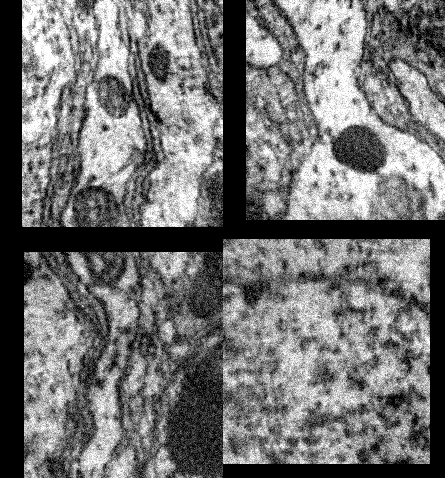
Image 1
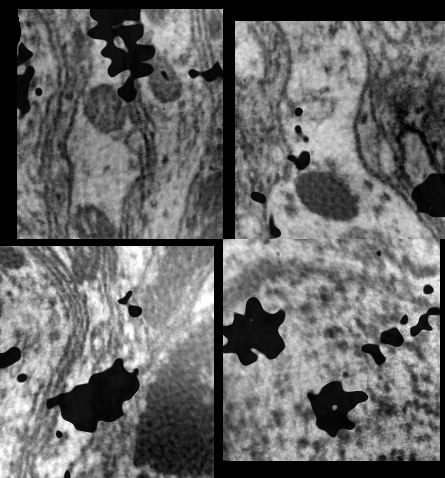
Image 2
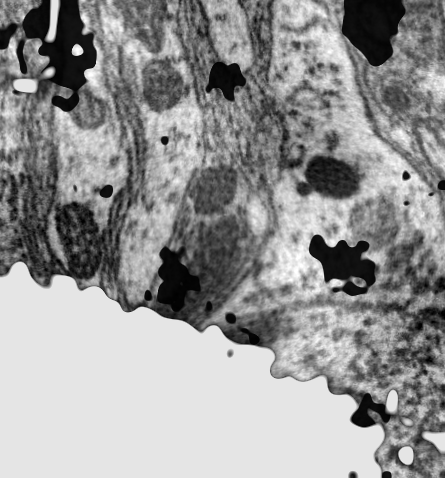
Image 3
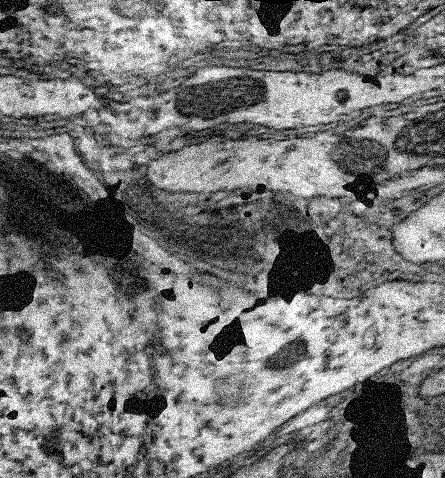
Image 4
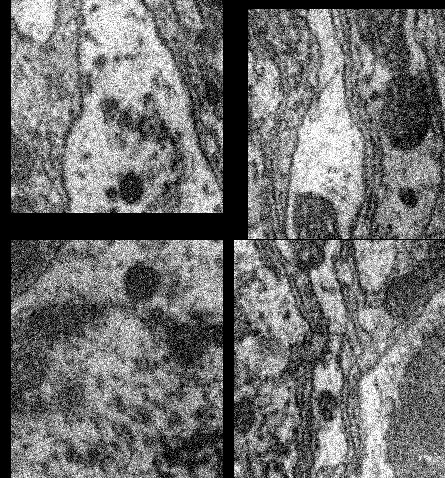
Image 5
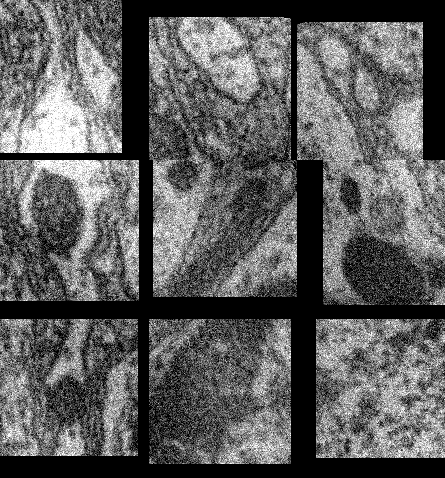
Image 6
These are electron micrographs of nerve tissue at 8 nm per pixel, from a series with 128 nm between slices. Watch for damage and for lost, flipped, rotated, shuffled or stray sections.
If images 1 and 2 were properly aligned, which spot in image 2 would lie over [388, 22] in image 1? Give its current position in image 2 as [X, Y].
[390, 68]

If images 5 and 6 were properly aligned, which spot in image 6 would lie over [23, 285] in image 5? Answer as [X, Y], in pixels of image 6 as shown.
[224, 266]

